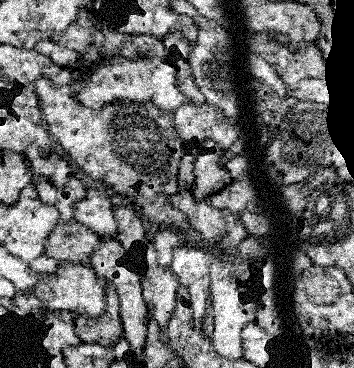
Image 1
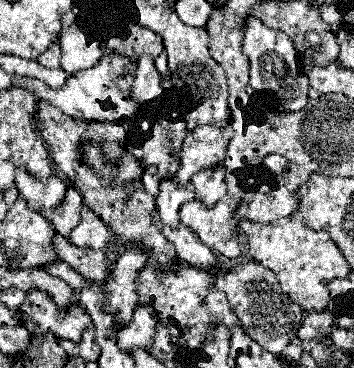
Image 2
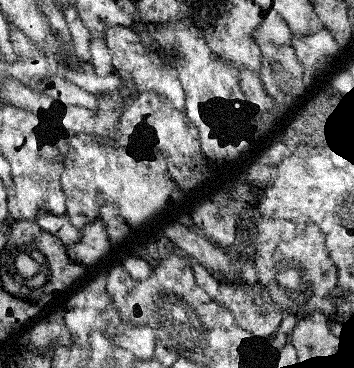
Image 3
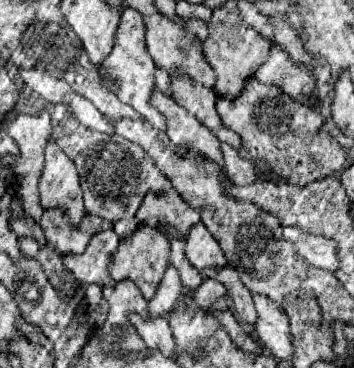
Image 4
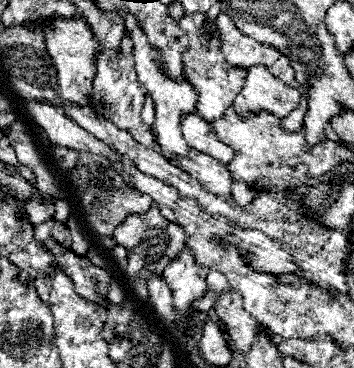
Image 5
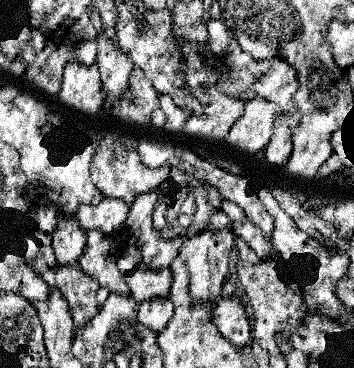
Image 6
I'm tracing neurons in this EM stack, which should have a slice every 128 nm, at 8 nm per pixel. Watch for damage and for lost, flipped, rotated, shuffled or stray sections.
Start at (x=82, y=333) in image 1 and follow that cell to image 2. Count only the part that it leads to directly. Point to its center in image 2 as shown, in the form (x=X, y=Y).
(x=87, y=349)

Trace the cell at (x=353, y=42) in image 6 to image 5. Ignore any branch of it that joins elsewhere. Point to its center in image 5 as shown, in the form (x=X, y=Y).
(x=344, y=22)

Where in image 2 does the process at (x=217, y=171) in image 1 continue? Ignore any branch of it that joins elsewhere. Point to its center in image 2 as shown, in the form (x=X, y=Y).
(x=171, y=198)

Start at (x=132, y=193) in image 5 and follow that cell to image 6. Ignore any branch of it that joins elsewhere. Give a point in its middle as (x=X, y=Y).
(x=117, y=171)

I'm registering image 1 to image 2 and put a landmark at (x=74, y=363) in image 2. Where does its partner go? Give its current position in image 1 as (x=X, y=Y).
(x=96, y=358)

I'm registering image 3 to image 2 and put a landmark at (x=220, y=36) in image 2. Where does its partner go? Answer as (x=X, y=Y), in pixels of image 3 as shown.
(x=228, y=45)

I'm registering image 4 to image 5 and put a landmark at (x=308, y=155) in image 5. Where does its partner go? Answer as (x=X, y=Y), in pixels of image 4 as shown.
(x=313, y=151)

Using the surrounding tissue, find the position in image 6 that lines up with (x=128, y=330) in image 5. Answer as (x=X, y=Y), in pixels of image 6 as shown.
(x=109, y=333)

